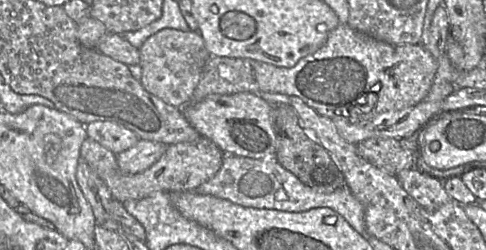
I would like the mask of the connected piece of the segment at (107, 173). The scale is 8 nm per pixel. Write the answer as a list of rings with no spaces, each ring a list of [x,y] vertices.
[[[87,137],[80,147],[80,160],[95,171],[119,202],[139,200],[157,191],[194,191],[219,171],[223,157],[224,153],[212,140],[200,137],[194,142],[167,145],[164,154],[148,169],[137,174],[125,174],[117,164],[116,154],[98,142]]]

